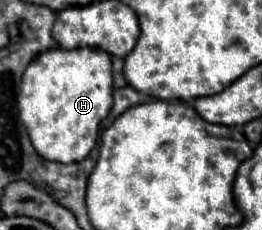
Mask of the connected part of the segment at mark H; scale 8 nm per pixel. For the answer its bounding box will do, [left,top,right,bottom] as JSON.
[18,48,114,164]

